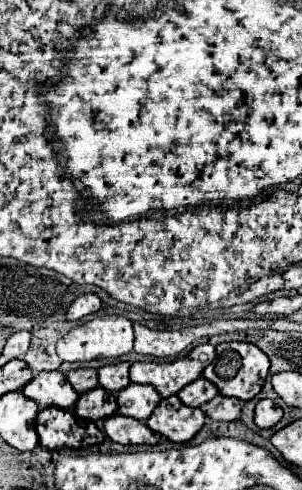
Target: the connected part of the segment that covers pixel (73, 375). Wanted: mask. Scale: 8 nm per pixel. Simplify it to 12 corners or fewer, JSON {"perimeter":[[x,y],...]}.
{"perimeter":[[71,370],[67,380],[79,394],[99,386],[97,370]]}

